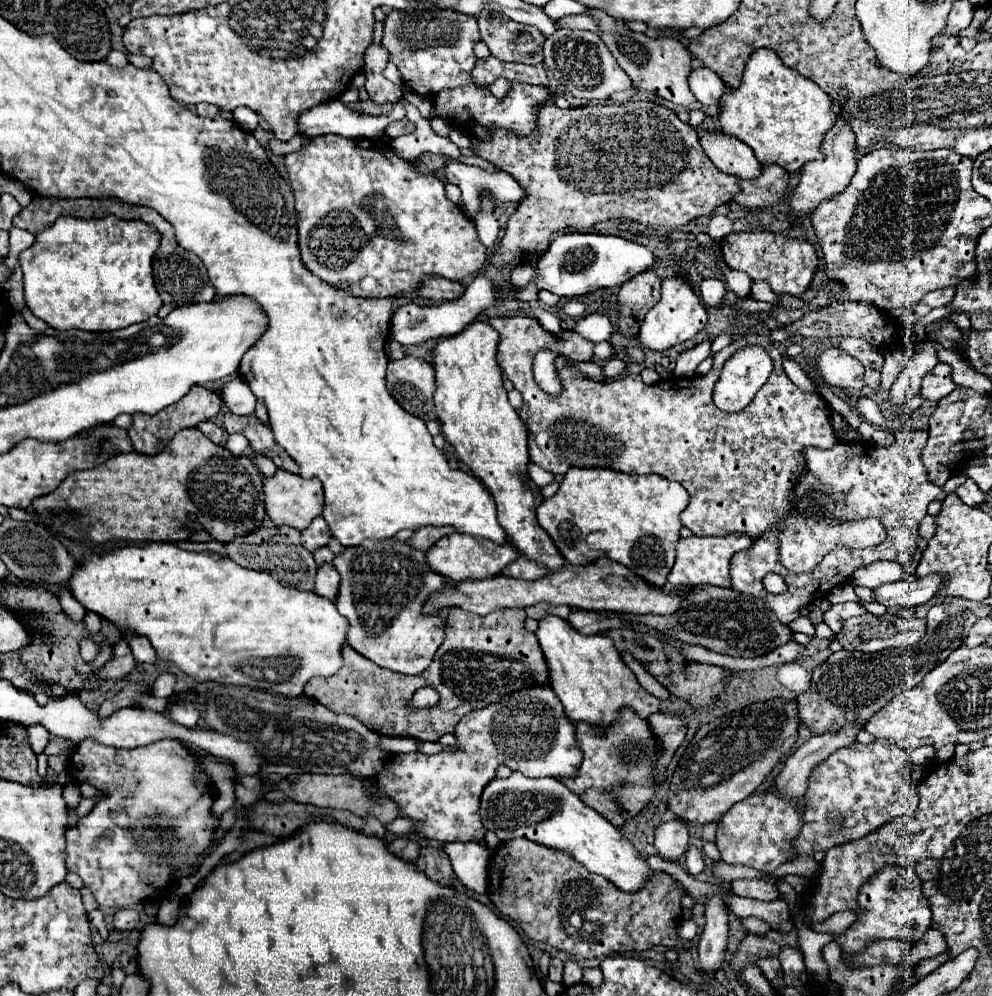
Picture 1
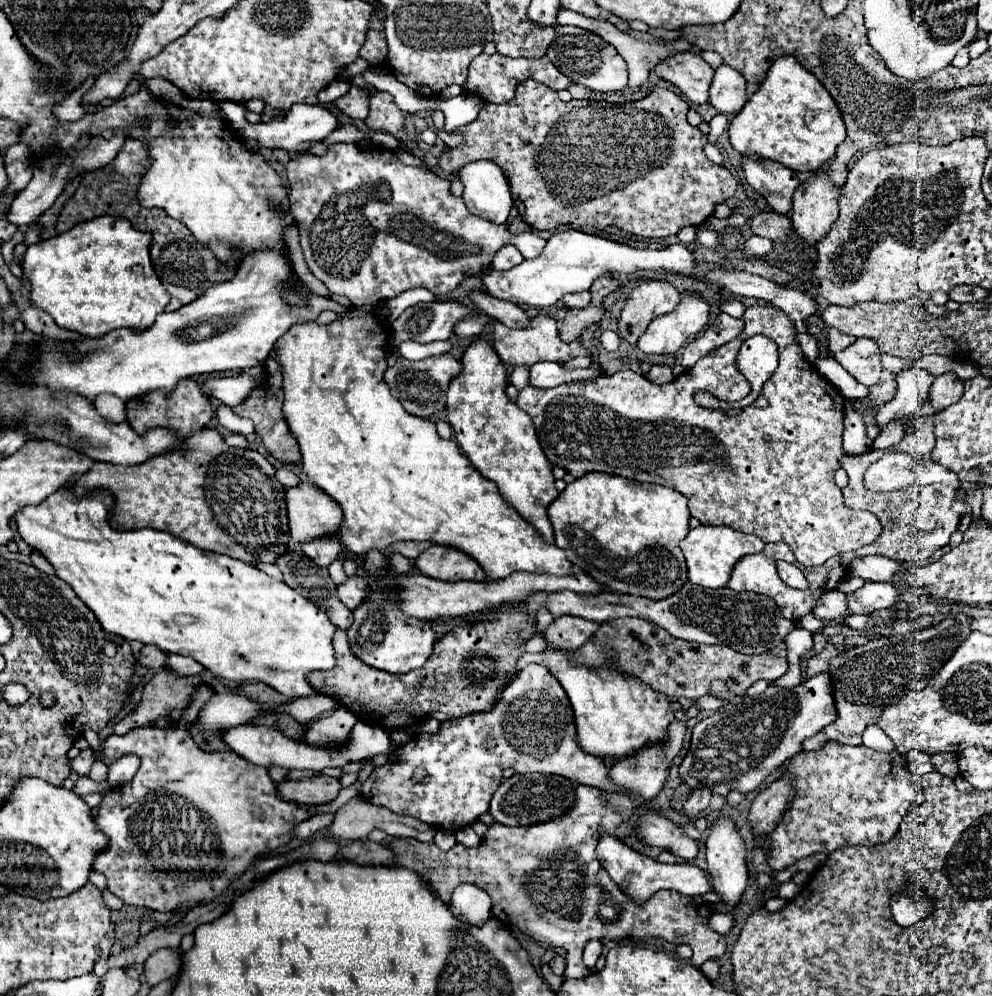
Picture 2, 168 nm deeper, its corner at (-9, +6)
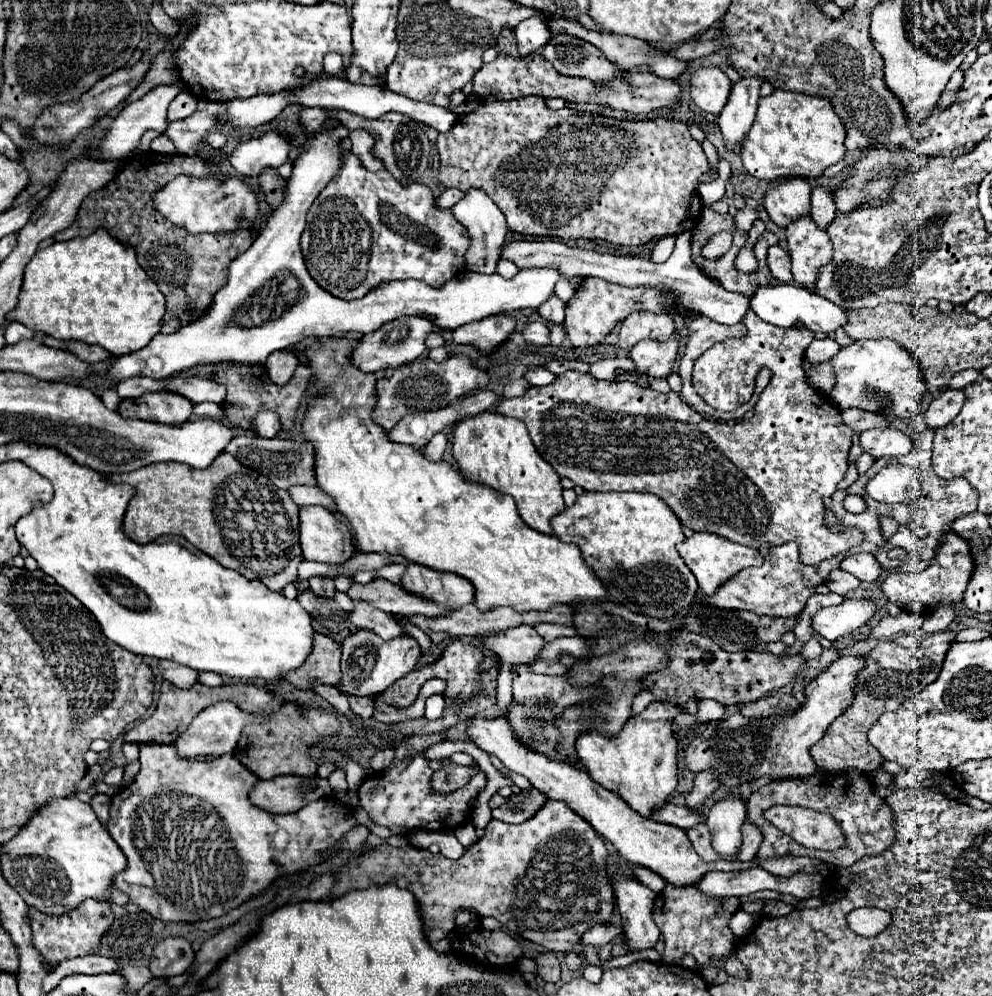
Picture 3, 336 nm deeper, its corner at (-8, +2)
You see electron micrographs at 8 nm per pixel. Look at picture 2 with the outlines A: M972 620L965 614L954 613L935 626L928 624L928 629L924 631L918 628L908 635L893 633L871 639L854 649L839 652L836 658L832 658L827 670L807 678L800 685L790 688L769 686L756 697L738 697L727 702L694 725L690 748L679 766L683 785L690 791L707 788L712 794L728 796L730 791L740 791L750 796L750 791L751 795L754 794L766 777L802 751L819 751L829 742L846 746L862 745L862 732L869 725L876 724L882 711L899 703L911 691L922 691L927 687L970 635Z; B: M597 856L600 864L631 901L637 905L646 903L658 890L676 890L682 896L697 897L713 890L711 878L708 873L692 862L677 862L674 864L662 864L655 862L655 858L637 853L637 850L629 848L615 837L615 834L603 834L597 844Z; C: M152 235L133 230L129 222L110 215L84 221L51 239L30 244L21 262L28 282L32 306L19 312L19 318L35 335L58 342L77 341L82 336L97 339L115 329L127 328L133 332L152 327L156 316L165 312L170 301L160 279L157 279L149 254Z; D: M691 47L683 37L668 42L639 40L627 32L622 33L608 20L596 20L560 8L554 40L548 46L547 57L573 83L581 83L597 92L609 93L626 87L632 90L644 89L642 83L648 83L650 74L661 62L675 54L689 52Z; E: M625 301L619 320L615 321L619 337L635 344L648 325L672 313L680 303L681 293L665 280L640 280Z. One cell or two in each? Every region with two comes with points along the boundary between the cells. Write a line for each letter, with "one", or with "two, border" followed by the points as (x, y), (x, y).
A: two, border (827, 669), (832, 678), (836, 716), (801, 744), (804, 750)
B: one
C: two, border (32, 305), (47, 312), (62, 328), (75, 331), (81, 336)
D: two, border (557, 25), (580, 26), (607, 42), (626, 63), (628, 86)
E: one

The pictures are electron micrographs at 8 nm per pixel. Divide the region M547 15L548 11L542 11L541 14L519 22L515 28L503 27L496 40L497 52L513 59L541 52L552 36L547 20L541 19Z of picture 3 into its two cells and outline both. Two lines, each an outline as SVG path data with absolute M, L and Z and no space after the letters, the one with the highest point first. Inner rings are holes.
M548 11L534 15L524 21L519 22L514 28L516 43L519 45L519 53L522 58L531 53L541 52L545 45L551 40L552 33L548 28L548 22L542 17L547 17Z
M503 27L501 33L496 40L497 52L513 59L520 59L522 55L519 53L519 45L516 43L514 28Z

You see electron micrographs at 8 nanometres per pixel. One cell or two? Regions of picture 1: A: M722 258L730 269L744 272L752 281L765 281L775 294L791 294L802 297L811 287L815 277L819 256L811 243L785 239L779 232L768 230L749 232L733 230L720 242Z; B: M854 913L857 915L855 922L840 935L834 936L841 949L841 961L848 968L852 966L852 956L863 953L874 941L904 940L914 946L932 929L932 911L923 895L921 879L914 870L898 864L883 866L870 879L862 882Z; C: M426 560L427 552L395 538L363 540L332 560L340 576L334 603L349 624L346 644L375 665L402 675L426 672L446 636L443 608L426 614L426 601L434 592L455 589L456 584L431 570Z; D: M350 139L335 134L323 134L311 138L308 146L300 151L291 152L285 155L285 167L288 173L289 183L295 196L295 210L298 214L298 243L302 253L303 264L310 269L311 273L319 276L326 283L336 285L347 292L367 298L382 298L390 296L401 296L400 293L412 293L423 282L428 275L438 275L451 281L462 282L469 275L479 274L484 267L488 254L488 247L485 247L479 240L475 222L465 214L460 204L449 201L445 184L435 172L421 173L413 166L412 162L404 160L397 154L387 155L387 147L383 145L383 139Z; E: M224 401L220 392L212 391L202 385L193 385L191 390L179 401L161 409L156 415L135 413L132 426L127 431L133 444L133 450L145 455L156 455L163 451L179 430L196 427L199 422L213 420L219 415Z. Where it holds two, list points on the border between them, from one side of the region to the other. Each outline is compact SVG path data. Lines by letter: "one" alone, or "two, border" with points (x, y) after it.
A: one
B: one
C: one
D: one
E: one

